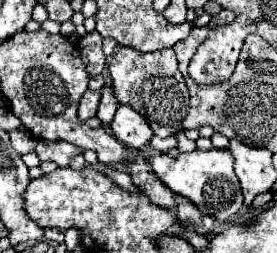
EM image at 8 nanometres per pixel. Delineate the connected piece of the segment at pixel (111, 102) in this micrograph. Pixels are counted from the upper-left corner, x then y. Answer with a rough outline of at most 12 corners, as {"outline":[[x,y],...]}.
{"outline":[[113,84],[103,86],[97,118],[103,124],[113,120],[119,102]]}

